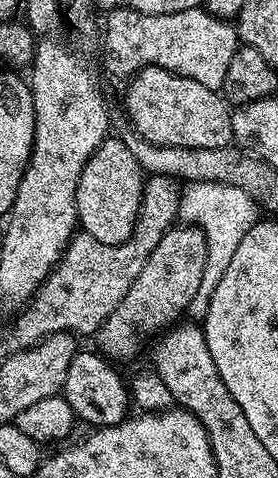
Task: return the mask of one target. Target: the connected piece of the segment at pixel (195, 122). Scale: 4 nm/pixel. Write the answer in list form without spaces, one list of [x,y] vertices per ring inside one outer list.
[[[145,66],[132,75],[128,82],[129,87],[125,90],[125,110],[133,121],[132,129],[151,144],[175,148],[223,148],[233,142],[230,103],[218,91],[203,88],[199,80],[184,78],[158,66]]]

